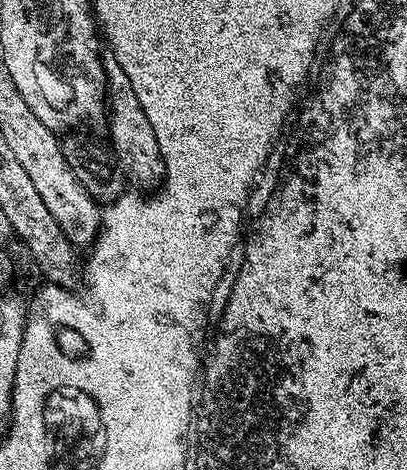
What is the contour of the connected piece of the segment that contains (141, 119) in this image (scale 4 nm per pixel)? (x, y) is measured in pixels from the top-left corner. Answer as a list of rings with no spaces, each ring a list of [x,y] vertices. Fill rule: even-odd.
[[[111,56],[105,57],[103,64],[107,86],[106,127],[112,136],[110,149],[116,155],[116,163],[124,170],[129,183],[159,187],[164,180],[164,161],[158,148],[158,136],[154,136],[154,128],[150,128],[146,112],[142,112],[142,104],[138,104],[138,96],[134,96],[130,76],[122,72],[122,64]]]

